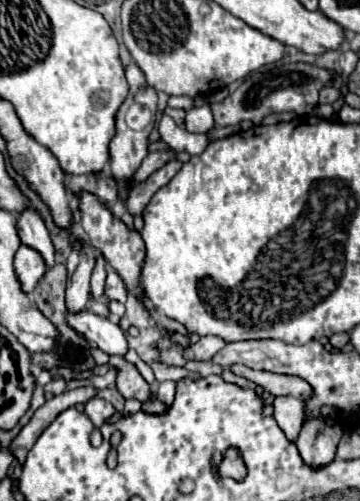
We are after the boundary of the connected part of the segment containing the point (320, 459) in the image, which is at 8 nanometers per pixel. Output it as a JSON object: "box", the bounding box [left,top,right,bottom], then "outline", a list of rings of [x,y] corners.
{"box":[297,419,343,469],"outline":[[[337,419],[307,421],[297,439],[301,459],[313,469],[329,465],[337,455],[337,443],[341,437],[343,431]]]}

